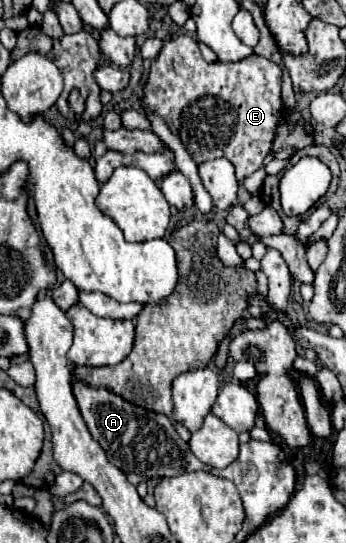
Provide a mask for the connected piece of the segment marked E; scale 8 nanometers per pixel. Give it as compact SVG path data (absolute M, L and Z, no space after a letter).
M187 34L165 42L163 50L151 64L147 84L143 86L141 106L143 110L153 110L157 116L165 120L169 130L175 136L179 136L179 140L183 142L183 146L187 148L195 164L203 164L205 160L215 160L221 156L231 160L238 182L263 166L265 156L271 152L277 124L285 120L285 112L287 112L281 100L281 66L279 64L257 54L251 54L249 58L239 62L209 64L203 60L199 52L199 42Z

